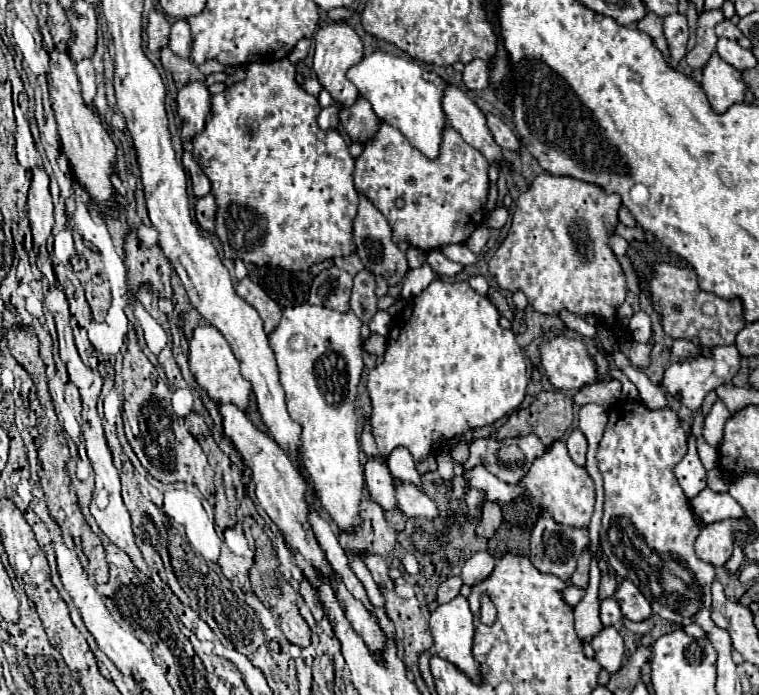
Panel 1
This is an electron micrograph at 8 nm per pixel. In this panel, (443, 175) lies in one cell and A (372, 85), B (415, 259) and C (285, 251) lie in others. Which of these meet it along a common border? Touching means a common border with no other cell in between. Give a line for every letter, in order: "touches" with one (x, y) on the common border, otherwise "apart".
A: touches (414, 145)
B: touches (417, 247)
C: touches (353, 179)

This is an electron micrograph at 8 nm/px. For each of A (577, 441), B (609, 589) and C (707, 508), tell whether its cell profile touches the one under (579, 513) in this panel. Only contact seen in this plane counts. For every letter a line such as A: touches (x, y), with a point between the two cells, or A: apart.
A: touches (570, 455)
B: apart
C: apart

